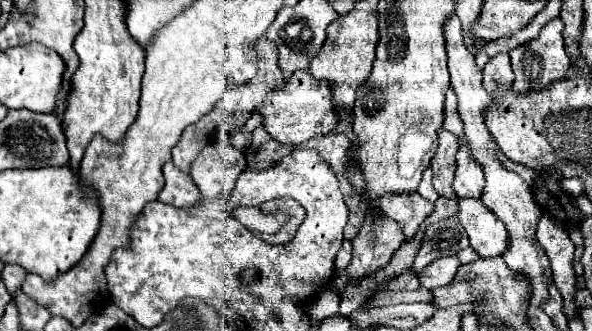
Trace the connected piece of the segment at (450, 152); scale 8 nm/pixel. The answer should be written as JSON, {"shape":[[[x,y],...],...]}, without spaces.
{"shape":[[[444,127],[438,131],[438,149],[436,155],[432,157],[432,171],[434,171],[434,189],[438,191],[438,195],[454,199],[456,193],[452,189],[452,181],[456,175],[456,153],[460,149],[460,141],[458,137],[454,139],[454,133],[446,131]]]}

